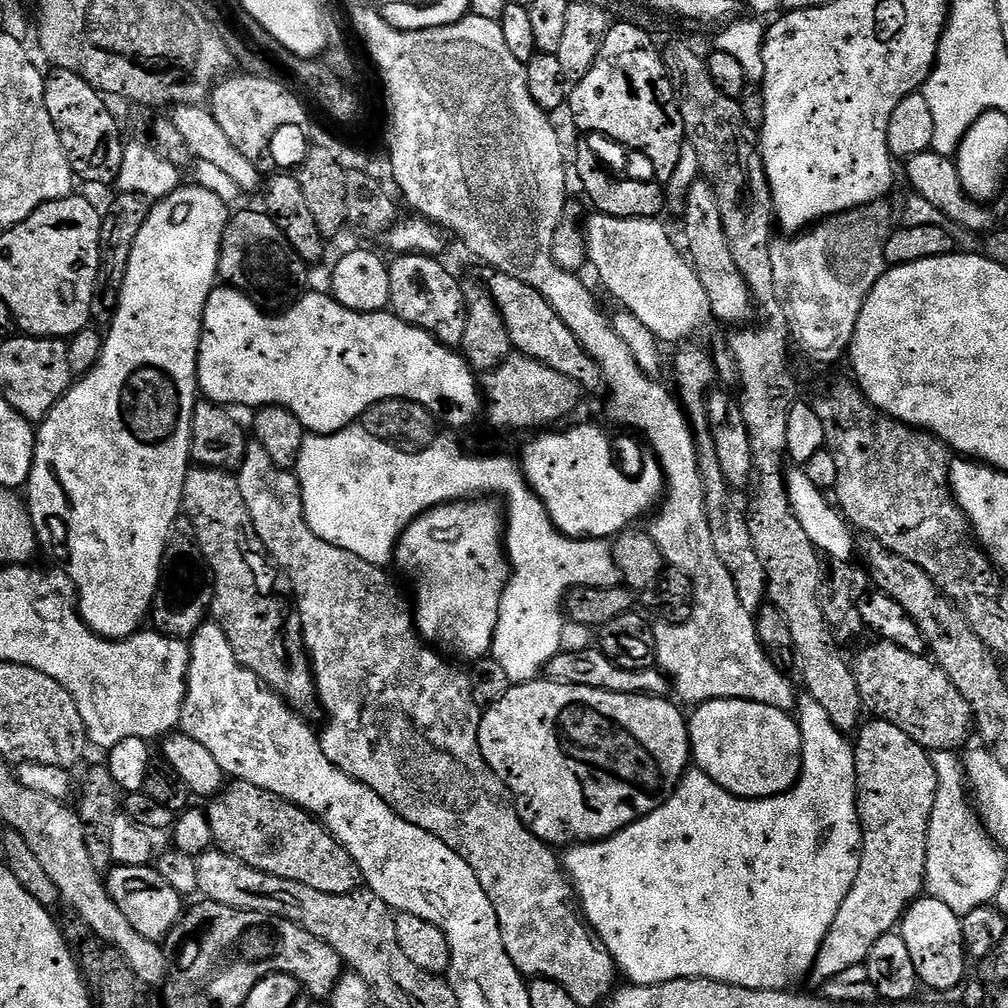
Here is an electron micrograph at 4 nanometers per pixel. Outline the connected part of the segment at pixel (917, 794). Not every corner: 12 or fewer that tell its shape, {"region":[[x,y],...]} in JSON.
{"region":[[878,719],[854,740],[858,878],[812,967],[839,981],[925,891],[940,791]]}

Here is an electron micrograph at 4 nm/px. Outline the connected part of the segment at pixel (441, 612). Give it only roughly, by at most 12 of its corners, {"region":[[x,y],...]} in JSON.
{"region":[[495,499],[439,504],[400,535],[416,631],[487,657],[510,575]]}

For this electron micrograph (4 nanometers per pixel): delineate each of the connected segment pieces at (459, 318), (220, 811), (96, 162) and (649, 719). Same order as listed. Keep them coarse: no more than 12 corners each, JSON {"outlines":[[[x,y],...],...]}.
{"outlines":[[[434,256],[388,264],[393,316],[459,349],[462,283]],[[245,780],[206,811],[219,851],[322,894],[361,887],[311,812]],[[61,68],[44,101],[73,177],[113,183],[126,140],[90,82]],[[517,684],[482,758],[549,846],[654,814],[692,760],[671,699]]]}

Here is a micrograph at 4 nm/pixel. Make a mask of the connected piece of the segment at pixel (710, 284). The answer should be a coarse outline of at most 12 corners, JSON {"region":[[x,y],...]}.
{"region":[[716,192],[684,196],[684,240],[713,317],[747,325],[752,291],[734,266]]}

